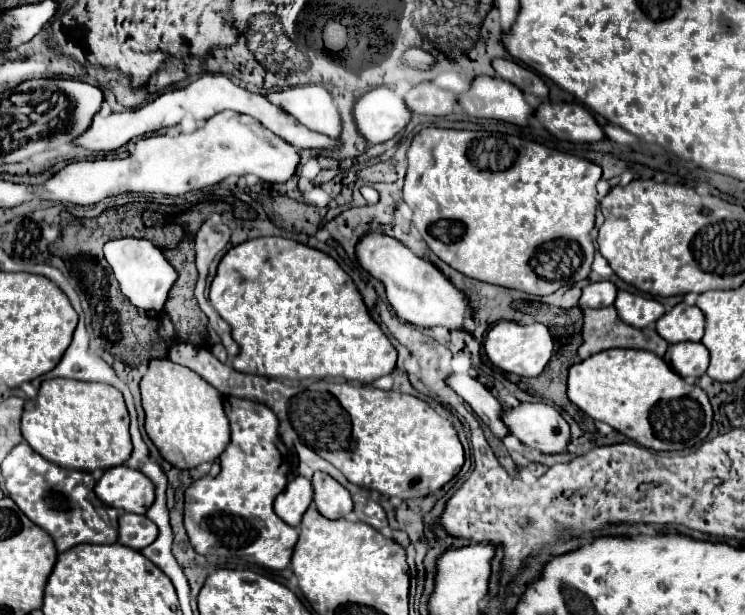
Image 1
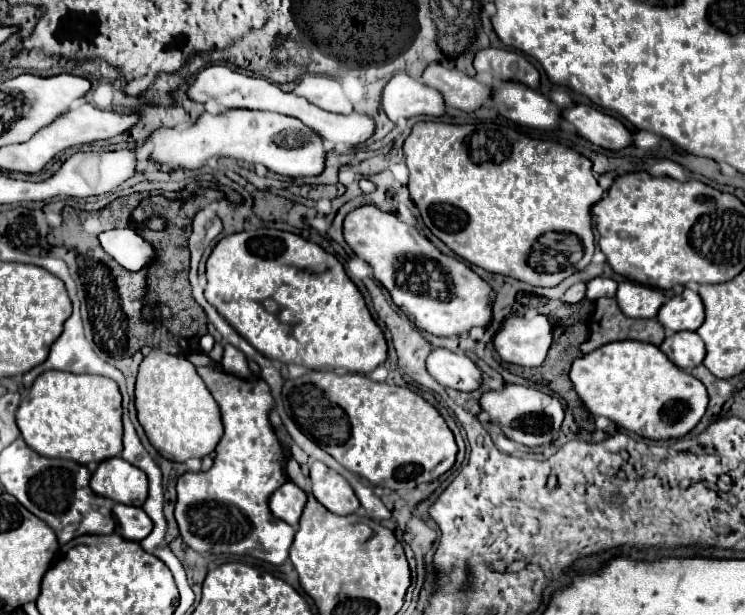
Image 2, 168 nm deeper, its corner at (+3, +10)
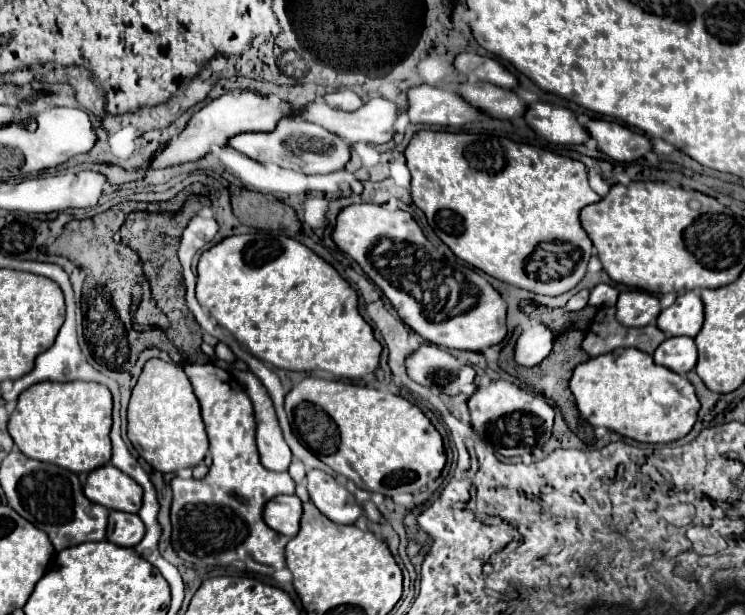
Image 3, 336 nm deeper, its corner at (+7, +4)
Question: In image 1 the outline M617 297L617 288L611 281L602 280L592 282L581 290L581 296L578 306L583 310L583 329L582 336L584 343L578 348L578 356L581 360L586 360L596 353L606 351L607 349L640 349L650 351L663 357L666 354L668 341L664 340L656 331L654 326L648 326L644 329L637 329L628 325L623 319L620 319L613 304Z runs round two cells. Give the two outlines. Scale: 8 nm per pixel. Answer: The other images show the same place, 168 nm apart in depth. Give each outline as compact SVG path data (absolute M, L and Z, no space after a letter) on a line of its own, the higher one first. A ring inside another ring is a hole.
M611 281L592 282L581 290L578 306L582 310L611 307L615 303L616 297L617 288Z
M602 307L599 309L587 308L583 310L583 329L581 332L584 343L578 348L578 356L581 360L586 360L596 353L606 351L607 349L623 348L623 349L640 349L650 351L663 357L666 354L668 341L664 340L656 331L654 326L648 326L644 329L637 329L628 325L623 319L620 319L616 308Z

